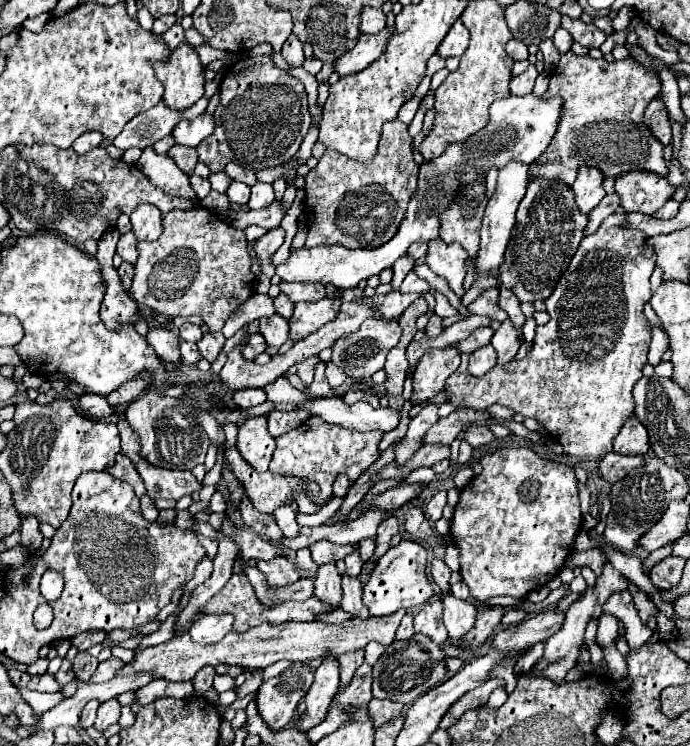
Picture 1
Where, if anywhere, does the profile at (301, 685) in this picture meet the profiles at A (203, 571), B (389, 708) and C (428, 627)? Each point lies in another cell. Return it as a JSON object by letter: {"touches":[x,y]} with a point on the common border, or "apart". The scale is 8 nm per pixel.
{"A":"apart","B":"apart","C":"apart"}

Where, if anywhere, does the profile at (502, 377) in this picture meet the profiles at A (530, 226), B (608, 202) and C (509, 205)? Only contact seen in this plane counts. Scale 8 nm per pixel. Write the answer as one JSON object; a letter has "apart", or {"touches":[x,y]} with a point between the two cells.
{"A":{"touches":[565,269]},"B":{"touches":[602,221]},"C":"apart"}

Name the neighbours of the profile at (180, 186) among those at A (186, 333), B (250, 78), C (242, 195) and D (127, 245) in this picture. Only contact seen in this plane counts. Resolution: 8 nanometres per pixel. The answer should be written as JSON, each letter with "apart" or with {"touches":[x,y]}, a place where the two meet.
{"A":"apart","B":"apart","C":"apart","D":"apart"}

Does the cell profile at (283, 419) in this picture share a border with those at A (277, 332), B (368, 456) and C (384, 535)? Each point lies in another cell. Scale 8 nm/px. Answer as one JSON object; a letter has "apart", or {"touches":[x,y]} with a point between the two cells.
{"A":"apart","B":{"touches":[293,428]},"C":"apart"}

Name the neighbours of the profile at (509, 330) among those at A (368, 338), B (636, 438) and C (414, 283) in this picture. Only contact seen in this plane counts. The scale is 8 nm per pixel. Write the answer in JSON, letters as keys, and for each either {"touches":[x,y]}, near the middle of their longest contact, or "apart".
{"A":"apart","B":"apart","C":"apart"}

